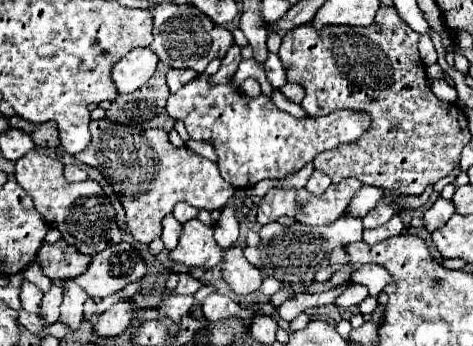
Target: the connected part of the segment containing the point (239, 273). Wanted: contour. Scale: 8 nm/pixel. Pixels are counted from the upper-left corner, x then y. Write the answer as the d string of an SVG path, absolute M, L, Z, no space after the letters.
M231 246L225 250L221 276L235 294L251 294L263 282L263 274L245 260L241 246Z

